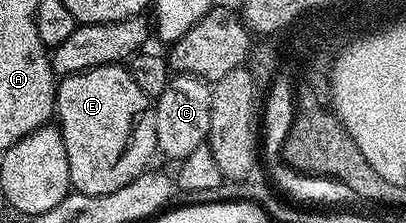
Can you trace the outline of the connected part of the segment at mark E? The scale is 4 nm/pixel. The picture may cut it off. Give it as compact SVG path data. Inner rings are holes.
M123 64L99 65L93 69L83 69L80 73L69 73L56 86L55 120L62 139L66 143L66 163L70 163L70 183L72 189L82 195L110 195L118 187L126 187L138 175L149 168L152 156L157 156L156 128L154 115L156 106L134 83L131 68Z

